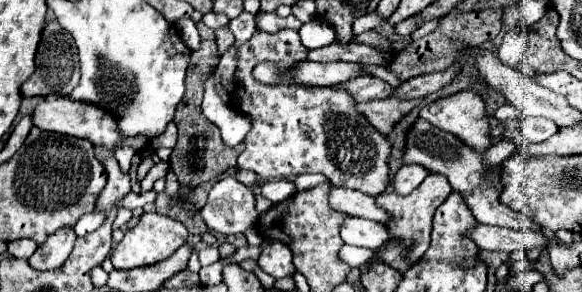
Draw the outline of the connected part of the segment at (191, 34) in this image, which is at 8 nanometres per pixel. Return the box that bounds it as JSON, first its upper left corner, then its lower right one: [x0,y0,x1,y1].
[176,17,200,51]

